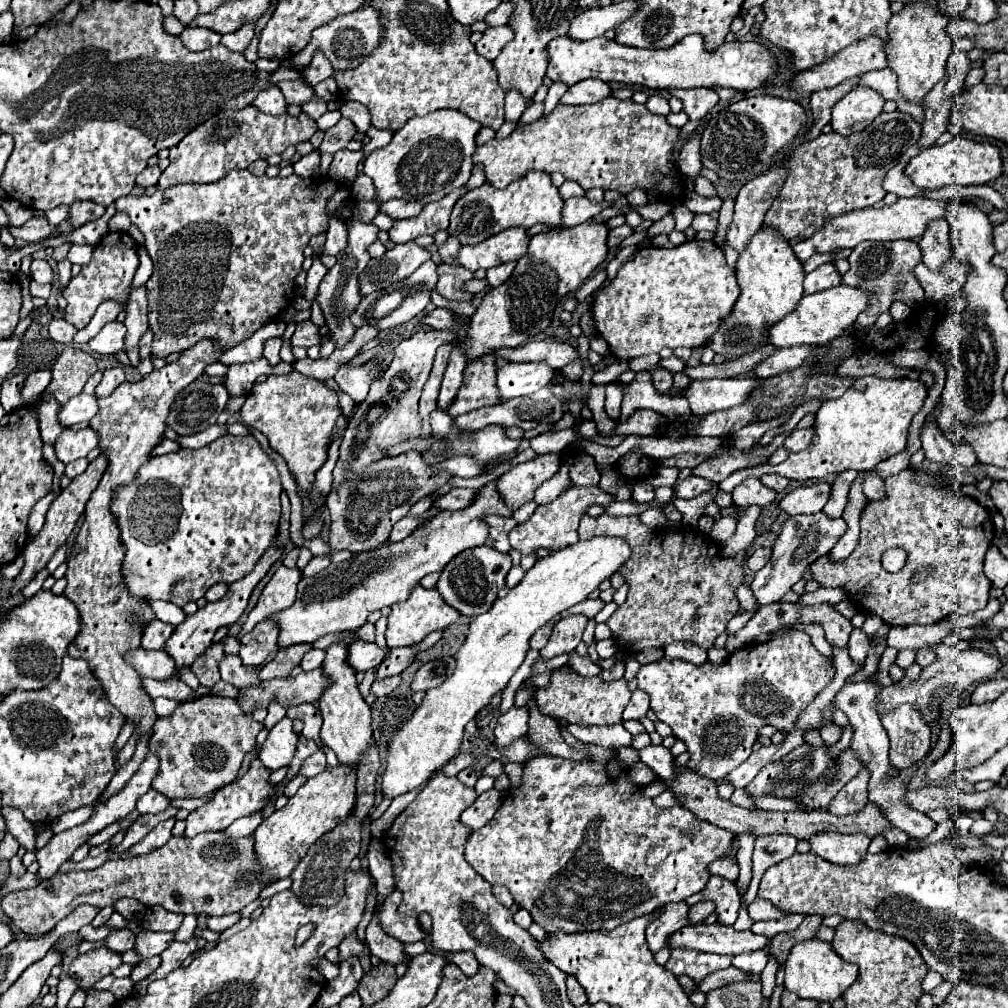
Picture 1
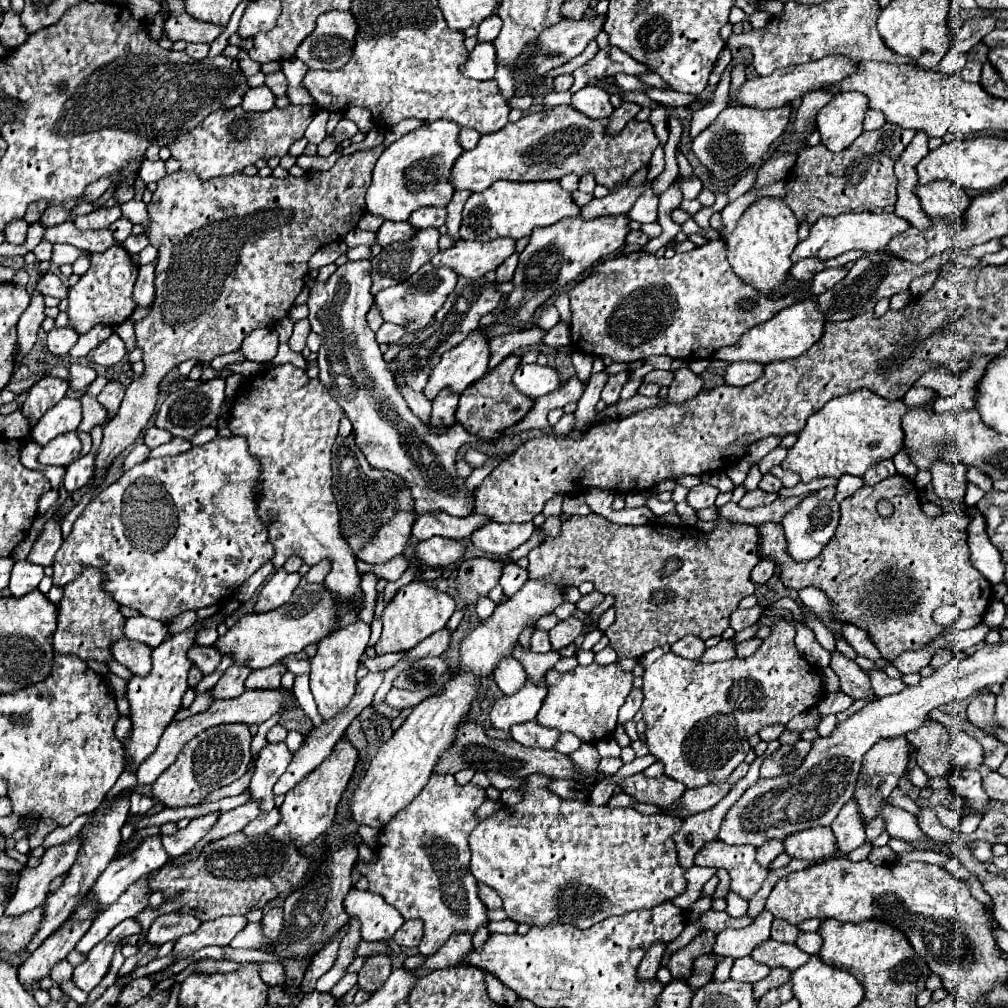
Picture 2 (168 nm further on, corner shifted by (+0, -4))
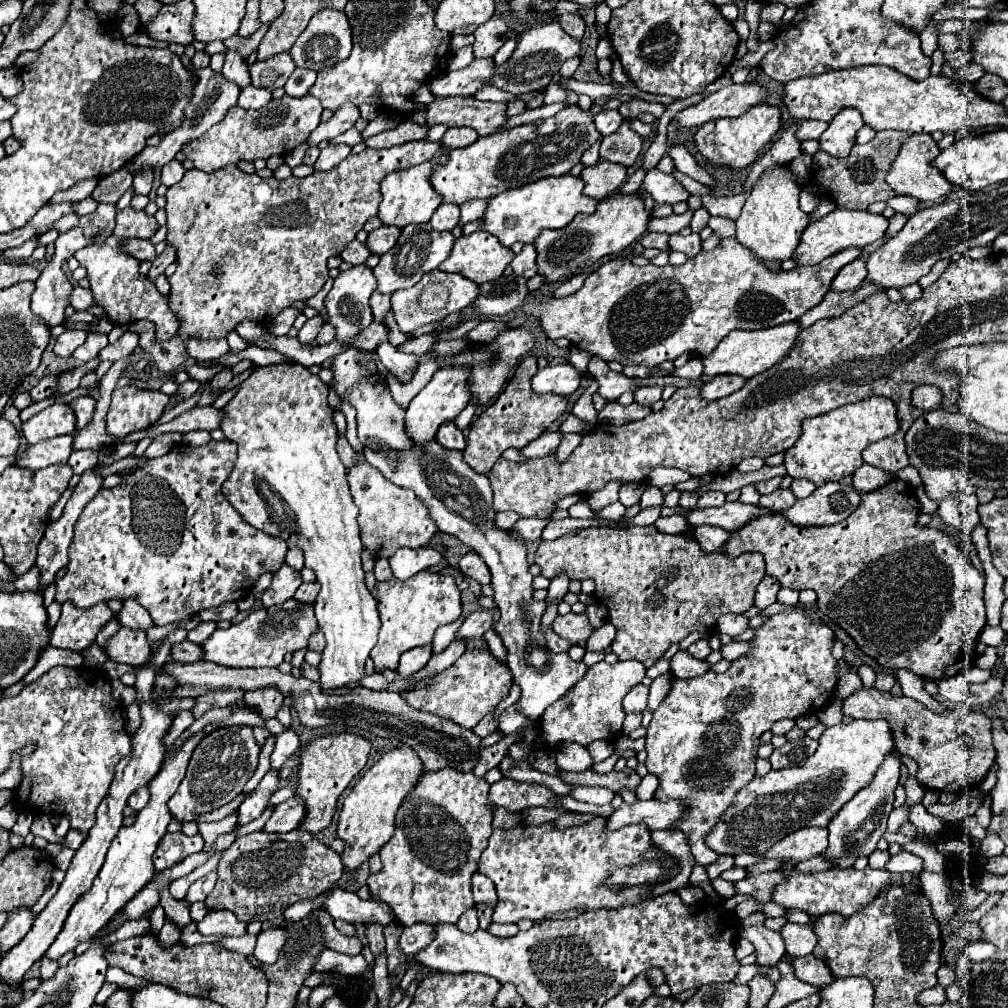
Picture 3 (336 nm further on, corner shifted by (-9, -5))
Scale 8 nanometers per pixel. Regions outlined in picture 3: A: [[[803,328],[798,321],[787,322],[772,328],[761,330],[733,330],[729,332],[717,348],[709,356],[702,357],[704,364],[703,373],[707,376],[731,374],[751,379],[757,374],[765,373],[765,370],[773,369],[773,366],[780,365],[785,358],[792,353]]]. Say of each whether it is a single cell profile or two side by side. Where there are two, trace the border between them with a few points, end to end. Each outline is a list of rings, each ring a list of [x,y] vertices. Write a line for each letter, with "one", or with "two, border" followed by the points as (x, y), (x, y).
A: one

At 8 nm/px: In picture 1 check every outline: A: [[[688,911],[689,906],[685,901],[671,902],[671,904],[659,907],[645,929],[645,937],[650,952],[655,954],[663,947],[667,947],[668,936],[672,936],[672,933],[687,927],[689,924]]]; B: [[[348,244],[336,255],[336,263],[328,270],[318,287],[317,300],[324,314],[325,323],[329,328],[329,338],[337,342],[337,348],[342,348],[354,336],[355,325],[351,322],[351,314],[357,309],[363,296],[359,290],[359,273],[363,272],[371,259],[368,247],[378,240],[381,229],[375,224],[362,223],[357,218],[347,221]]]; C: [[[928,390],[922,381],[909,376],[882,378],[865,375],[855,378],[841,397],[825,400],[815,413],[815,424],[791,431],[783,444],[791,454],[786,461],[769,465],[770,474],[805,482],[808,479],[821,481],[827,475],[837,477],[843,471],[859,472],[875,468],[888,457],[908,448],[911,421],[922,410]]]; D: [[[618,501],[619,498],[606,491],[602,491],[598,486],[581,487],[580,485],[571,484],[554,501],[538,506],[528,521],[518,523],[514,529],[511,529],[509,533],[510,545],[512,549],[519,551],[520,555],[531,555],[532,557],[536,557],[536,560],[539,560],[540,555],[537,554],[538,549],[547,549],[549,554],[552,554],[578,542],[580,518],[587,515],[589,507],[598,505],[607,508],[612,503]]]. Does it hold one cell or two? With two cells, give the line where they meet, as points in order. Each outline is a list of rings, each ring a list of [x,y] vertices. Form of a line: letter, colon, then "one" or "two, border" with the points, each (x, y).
A: one
B: one
C: two, border (815, 424), (813, 437), (807, 446), (791, 453)
D: one

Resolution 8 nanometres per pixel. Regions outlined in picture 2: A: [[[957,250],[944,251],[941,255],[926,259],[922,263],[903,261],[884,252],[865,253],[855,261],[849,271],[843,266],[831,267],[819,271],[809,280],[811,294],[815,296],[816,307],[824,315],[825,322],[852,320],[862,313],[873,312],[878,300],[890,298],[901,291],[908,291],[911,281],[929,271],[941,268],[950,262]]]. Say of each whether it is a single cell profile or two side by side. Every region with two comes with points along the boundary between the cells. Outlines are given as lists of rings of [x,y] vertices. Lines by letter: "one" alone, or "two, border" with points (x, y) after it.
A: two, border (848, 271), (828, 290), (815, 296)

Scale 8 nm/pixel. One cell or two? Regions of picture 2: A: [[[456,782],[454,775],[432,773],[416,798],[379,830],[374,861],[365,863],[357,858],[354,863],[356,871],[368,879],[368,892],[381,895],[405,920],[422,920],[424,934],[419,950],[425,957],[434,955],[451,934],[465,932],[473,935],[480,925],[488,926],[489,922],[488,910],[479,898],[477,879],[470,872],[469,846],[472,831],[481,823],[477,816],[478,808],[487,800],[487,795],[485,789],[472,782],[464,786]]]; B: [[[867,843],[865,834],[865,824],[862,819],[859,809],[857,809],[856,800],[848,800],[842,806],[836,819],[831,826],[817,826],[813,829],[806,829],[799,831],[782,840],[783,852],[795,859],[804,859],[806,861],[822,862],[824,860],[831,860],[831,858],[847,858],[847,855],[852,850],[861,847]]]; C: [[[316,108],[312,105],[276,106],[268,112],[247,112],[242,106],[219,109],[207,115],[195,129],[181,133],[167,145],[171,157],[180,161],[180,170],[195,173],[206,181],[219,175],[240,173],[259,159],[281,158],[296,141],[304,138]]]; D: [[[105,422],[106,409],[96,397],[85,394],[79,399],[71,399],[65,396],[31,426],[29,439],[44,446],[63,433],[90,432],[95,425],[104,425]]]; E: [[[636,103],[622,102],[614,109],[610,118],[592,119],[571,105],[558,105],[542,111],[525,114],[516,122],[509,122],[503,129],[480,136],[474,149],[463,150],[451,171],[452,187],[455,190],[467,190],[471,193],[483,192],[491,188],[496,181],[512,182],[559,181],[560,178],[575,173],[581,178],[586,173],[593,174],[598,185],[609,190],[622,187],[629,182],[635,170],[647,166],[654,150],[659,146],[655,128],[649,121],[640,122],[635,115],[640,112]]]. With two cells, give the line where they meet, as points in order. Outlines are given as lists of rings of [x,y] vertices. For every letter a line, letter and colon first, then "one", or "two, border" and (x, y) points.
A: one
B: two, border (831, 826), (830, 828), (835, 840), (834, 856)
C: one
D: two, border (79, 399), (81, 416), (75, 429), (76, 431)
E: two, border (609, 118), (604, 131), (610, 135), (618, 133), (634, 118)

